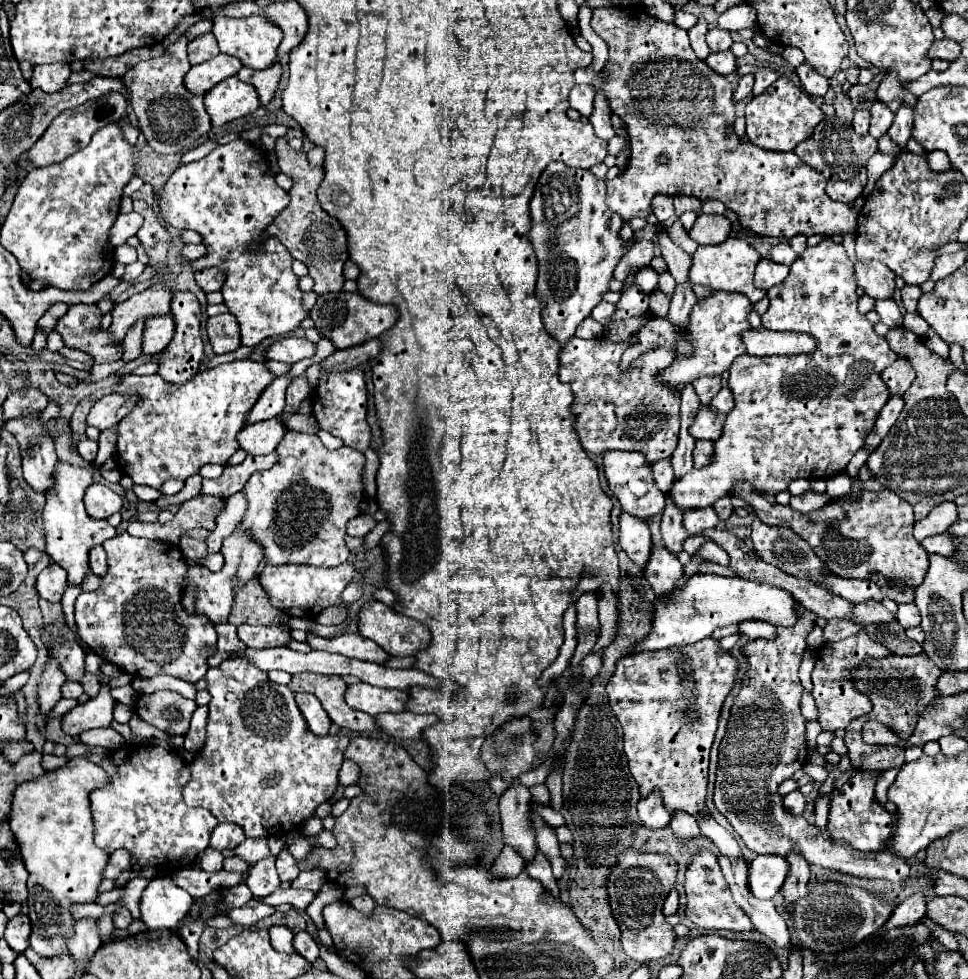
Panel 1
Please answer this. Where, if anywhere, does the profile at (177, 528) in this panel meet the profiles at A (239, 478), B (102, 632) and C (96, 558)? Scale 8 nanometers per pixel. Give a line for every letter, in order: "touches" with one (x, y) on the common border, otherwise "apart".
A: touches (212, 495)
B: touches (150, 539)
C: apart

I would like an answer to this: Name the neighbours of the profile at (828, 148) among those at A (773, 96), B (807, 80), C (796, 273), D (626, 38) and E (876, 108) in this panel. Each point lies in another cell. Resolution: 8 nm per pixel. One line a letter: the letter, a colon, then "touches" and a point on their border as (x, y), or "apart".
A: touches (811, 133)
B: apart
C: apart
D: touches (823, 176)
E: touches (873, 136)

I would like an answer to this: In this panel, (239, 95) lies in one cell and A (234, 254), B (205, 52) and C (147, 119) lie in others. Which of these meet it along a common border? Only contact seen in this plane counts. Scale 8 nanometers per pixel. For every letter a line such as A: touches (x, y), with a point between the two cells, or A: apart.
A: apart
B: apart
C: touches (207, 111)

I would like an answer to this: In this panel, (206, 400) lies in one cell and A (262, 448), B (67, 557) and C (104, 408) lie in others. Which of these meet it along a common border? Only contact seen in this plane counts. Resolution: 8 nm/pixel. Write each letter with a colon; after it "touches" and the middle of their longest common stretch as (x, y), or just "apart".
A: touches (236, 436)
B: touches (114, 442)
C: touches (132, 406)

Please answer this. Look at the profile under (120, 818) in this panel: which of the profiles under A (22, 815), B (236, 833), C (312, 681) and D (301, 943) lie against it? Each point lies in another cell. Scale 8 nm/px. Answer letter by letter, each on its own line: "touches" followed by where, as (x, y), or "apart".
A: touches (90, 802)
B: touches (211, 834)
C: apart
D: apart

